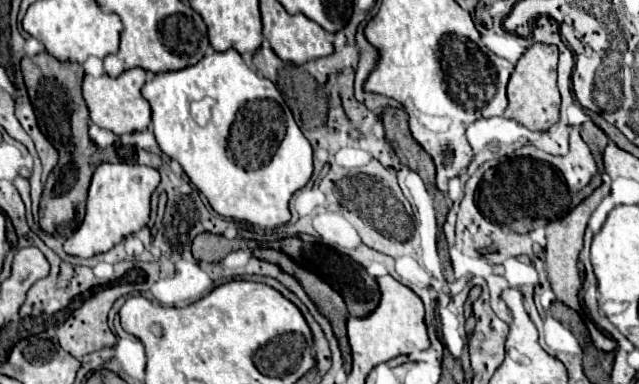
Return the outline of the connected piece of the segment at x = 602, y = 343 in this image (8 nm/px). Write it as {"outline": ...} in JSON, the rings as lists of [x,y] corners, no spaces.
{"outline":[[[585,319],[585,321],[589,323],[589,333],[591,333],[593,345],[595,345],[597,349],[601,349],[601,351],[613,351],[613,349],[617,347],[617,343],[615,343],[609,335],[605,335],[603,331],[599,331],[591,319]]]}

